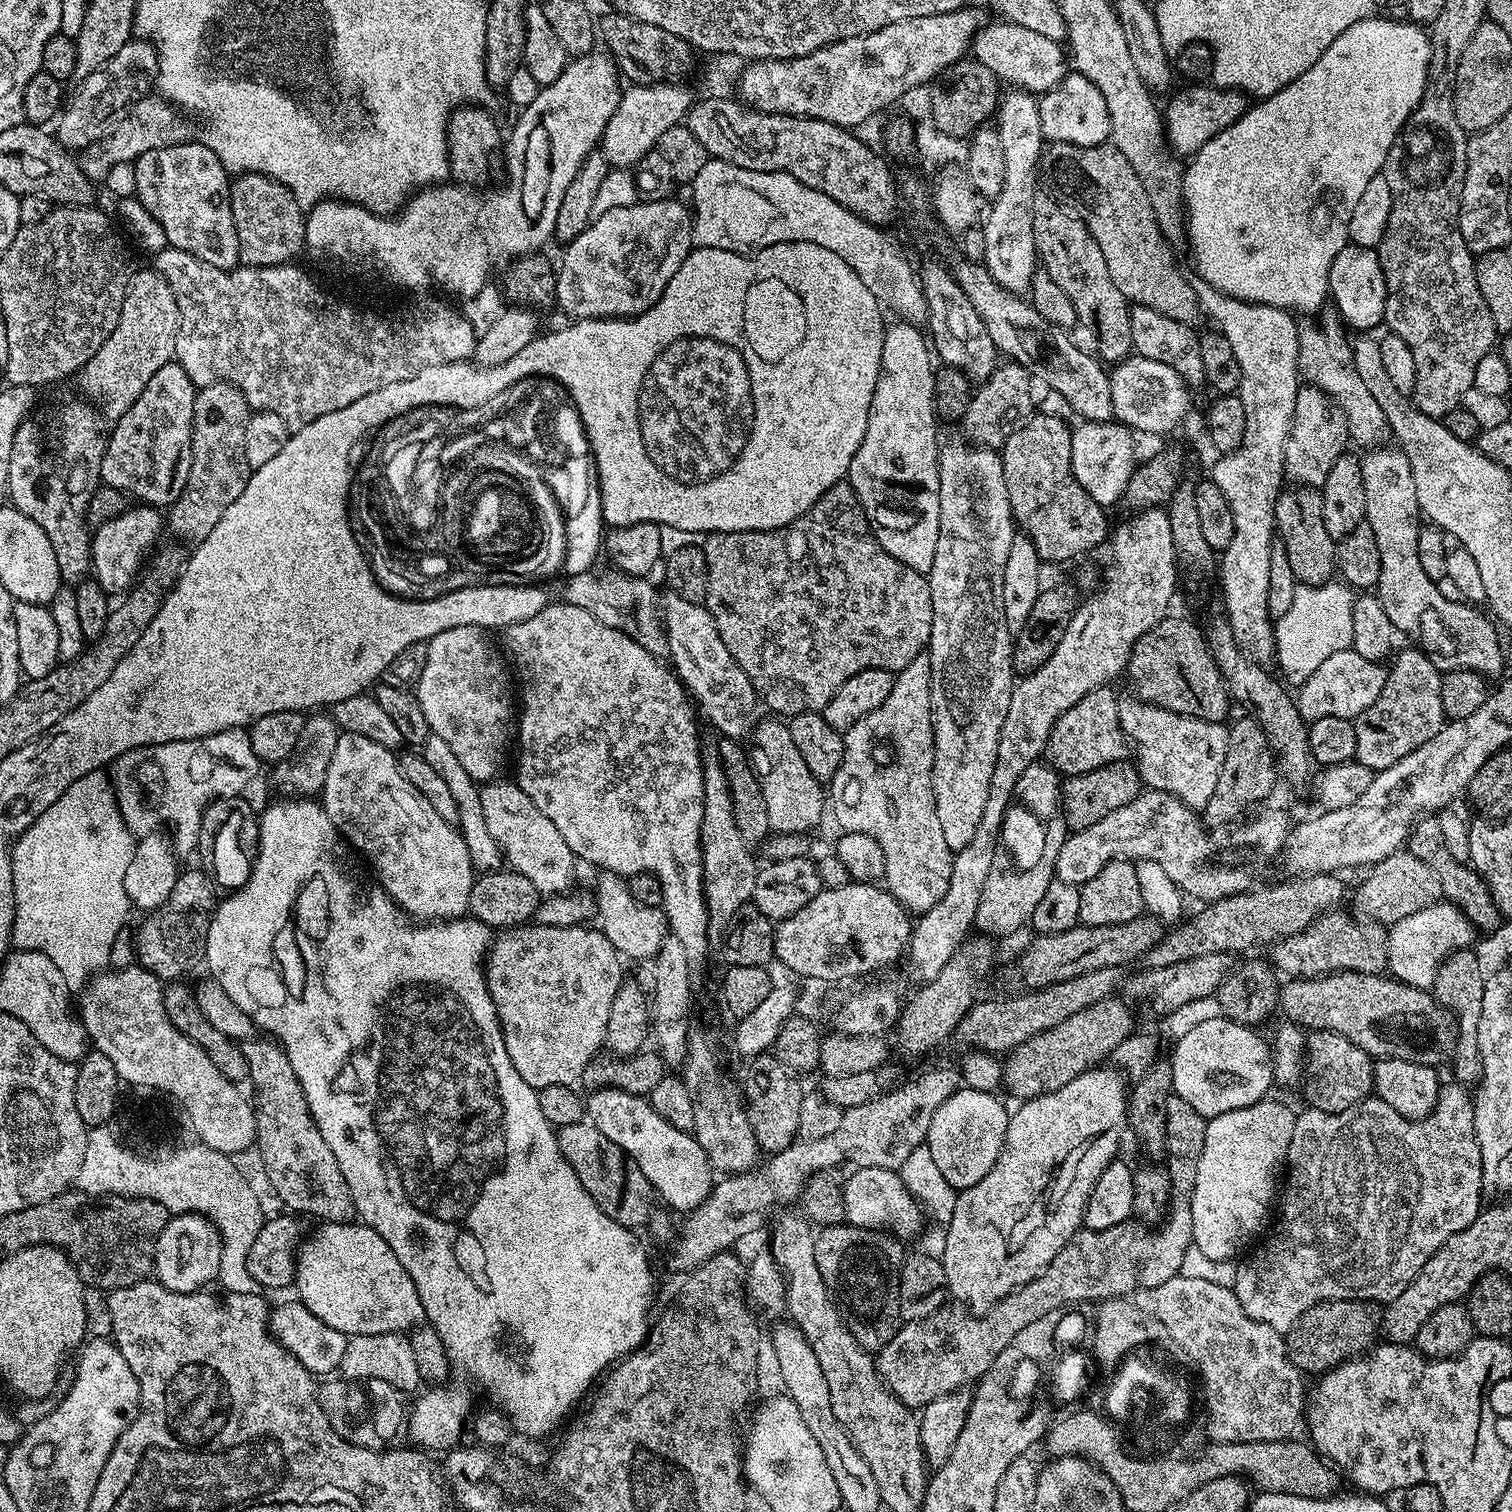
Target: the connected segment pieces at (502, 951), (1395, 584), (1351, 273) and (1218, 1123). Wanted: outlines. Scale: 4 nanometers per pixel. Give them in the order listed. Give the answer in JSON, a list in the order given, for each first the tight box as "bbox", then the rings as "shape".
[{"bbox":[484,922,626,1090],"shape":[[[529,922],[519,928],[505,928],[493,939],[484,962],[484,977],[498,1014],[506,1054],[529,1086],[539,1090],[555,1084],[575,1085],[586,1062],[605,1047],[610,1006],[614,1006],[614,994],[626,979],[620,963],[620,953],[596,926]]]},{"bbox":[1360,447,1504,678],"shape":[[[1384,447],[1365,451],[1360,462],[1362,486],[1366,486],[1364,519],[1370,530],[1374,530],[1378,555],[1382,557],[1382,570],[1378,574],[1374,595],[1382,602],[1382,610],[1386,610],[1386,618],[1390,618],[1394,627],[1401,624],[1404,630],[1418,628],[1421,651],[1441,673],[1470,669],[1486,678],[1499,677],[1503,673],[1504,654],[1496,632],[1497,625],[1476,609],[1479,607],[1446,598],[1446,594],[1440,592],[1439,583],[1426,578],[1418,562],[1422,513],[1414,490],[1414,474],[1400,447]]]},{"bbox":[1328,242,1386,334],"shape":[[[1351,242],[1342,250],[1338,250],[1334,262],[1330,262],[1328,295],[1331,303],[1336,303],[1335,315],[1349,329],[1357,328],[1357,333],[1368,334],[1376,330],[1372,328],[1381,327],[1386,314],[1386,278],[1380,265],[1379,251]]]},{"bbox":[1190,1098,1297,1260],"shape":[[[1265,1098],[1254,1106],[1208,1120],[1206,1143],[1202,1145],[1202,1158],[1198,1158],[1198,1178],[1194,1178],[1190,1214],[1194,1214],[1193,1245],[1210,1258],[1232,1260],[1235,1252],[1252,1239],[1255,1241],[1269,1223],[1268,1211],[1271,1208],[1273,1211],[1278,1196],[1276,1179],[1279,1176],[1281,1179],[1288,1159],[1297,1117],[1295,1111],[1272,1099]]]}]

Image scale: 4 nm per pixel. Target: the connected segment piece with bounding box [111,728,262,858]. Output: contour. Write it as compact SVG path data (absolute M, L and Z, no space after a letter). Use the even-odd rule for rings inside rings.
M242 728L222 730L218 734L210 734L202 738L175 740L151 744L145 748L135 748L119 756L114 762L115 768L116 776L113 775L111 781L116 793L116 805L120 808L122 818L133 837L151 837L157 830L163 829L160 828L163 824L169 824L172 827L172 832L170 831L172 847L180 858L190 855L200 840L200 827L203 826L204 820L206 824L204 807L211 800L216 802L221 798L239 797L243 793L240 791L262 771L260 759L254 754L254 746L250 746L247 731Z

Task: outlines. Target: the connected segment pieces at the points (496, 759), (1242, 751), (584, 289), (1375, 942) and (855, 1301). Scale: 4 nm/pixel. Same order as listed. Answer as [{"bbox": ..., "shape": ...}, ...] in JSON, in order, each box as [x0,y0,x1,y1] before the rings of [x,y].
[{"bbox":[414,626,514,782],"shape":[[[454,626],[432,637],[427,641],[426,666],[422,669],[422,678],[418,678],[414,689],[422,706],[422,714],[426,714],[431,735],[442,738],[442,742],[454,750],[466,774],[470,774],[470,778],[477,782],[497,779],[499,772],[496,771],[507,758],[508,747],[514,744],[514,676],[502,652],[500,657],[499,650],[492,645],[488,636],[491,635],[479,626]]]},{"bbox":[1206,718,1278,825],"shape":[[[1255,718],[1247,719],[1236,721],[1233,719],[1228,728],[1226,762],[1222,762],[1222,774],[1218,774],[1218,786],[1206,809],[1209,821],[1217,820],[1220,824],[1225,823],[1224,825],[1239,821],[1255,800],[1264,800],[1271,794],[1272,787],[1275,786],[1276,780],[1278,781],[1278,768],[1274,763],[1274,753],[1268,736]]]},{"bbox":[555,198,694,321],"shape":[[[677,198],[644,200],[640,204],[624,204],[621,208],[601,211],[582,234],[567,241],[564,257],[555,269],[556,298],[562,311],[573,321],[605,320],[611,316],[627,318],[640,316],[662,298],[662,290],[678,274],[678,266],[694,247],[694,216]]]},{"bbox":[1271,910,1388,978],"shape":[[[1329,910],[1304,932],[1271,945],[1271,963],[1277,973],[1288,978],[1327,976],[1329,972],[1365,972],[1380,974],[1388,967],[1388,934],[1385,925],[1367,918],[1351,920],[1340,910]]]},{"bbox":[814,1222,906,1354],"shape":[[[847,1222],[835,1224],[829,1228],[820,1228],[815,1233],[814,1262],[818,1262],[818,1274],[826,1282],[836,1307],[840,1309],[840,1316],[844,1325],[854,1334],[860,1345],[873,1354],[894,1338],[894,1334],[901,1326],[900,1303],[898,1302],[898,1286],[900,1285],[900,1263],[904,1261],[906,1249],[903,1248],[901,1237],[892,1235],[887,1230],[878,1228],[859,1228]]]}]

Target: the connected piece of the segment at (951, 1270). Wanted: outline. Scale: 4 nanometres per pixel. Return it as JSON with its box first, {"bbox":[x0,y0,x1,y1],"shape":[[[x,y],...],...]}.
{"bbox":[942,1066,1128,1314],"shape":[[[1093,1066],[1087,1068],[1076,1078],[1070,1078],[1070,1082],[1066,1082],[1066,1086],[1062,1086],[1056,1092],[1042,1094],[1033,1100],[1023,1101],[1019,1105],[1020,1109],[1009,1115],[1008,1125],[1006,1126],[1006,1142],[998,1154],[998,1162],[994,1162],[994,1166],[990,1166],[990,1174],[986,1174],[986,1178],[982,1178],[982,1182],[978,1182],[974,1186],[959,1189],[953,1217],[946,1224],[948,1233],[944,1236],[942,1259],[951,1299],[953,1301],[956,1299],[960,1303],[957,1305],[963,1306],[969,1313],[983,1314],[988,1312],[999,1300],[1006,1298],[1006,1294],[1010,1294],[1015,1288],[1020,1288],[1026,1282],[1038,1278],[1044,1273],[1046,1266],[1050,1266],[1050,1262],[1054,1262],[1054,1258],[1058,1258],[1062,1246],[1066,1246],[1066,1242],[1070,1242],[1072,1235],[1080,1231],[1084,1222],[1086,1202],[1090,1198],[1090,1190],[1094,1190],[1094,1182],[1098,1182],[1102,1170],[1106,1170],[1108,1163],[1117,1155],[1116,1143],[1119,1142],[1120,1135],[1126,1132],[1128,1122],[1126,1084],[1124,1088],[1125,1077],[1115,1067],[1104,1067]]]}

